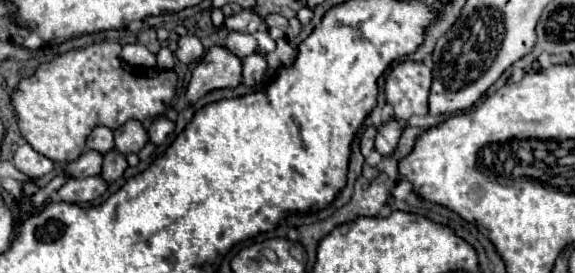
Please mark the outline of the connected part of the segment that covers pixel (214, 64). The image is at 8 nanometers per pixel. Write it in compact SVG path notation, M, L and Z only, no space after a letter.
M214 45L192 71L186 97L196 103L212 89L236 87L242 81L242 59L222 45Z

